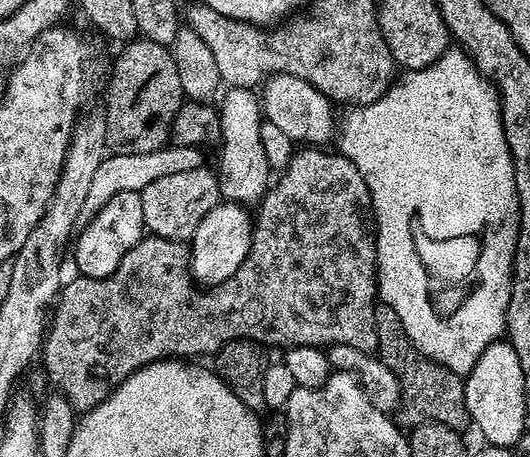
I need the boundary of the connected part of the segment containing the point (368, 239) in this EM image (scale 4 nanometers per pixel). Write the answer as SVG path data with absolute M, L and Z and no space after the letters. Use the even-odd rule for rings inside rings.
M302 147L294 153L285 169L271 184L265 196L259 202L254 217L254 239L250 248L250 254L246 257L242 266L236 271L234 277L229 277L224 283L213 286L209 291L199 291L190 276L190 251L183 242L155 237L143 236L120 259L120 267L112 271L112 275L87 279L81 275L63 284L52 309L52 316L48 321L48 332L42 342L40 350L40 362L46 368L46 377L51 381L53 388L68 399L75 411L85 411L96 407L110 392L124 379L128 379L130 373L135 373L140 367L150 365L154 361L163 359L198 359L201 353L213 355L217 353L224 343L232 343L240 339L256 341L263 347L270 345L316 345L319 347L331 347L338 344L347 344L356 347L357 350L373 354L378 347L378 322L374 320L374 307L378 297L378 256L380 248L374 242L376 226L374 224L374 208L370 202L370 192L364 183L364 175L356 171L356 163L352 163L341 152L325 153L322 147Z

